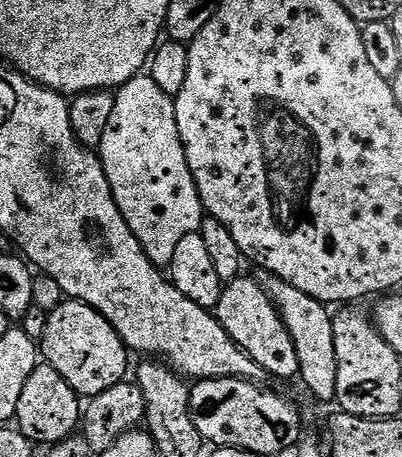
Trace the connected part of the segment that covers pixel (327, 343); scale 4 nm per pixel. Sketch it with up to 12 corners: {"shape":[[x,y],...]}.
{"shape":[[259,271],[318,400],[336,397],[331,309],[284,278]]}

